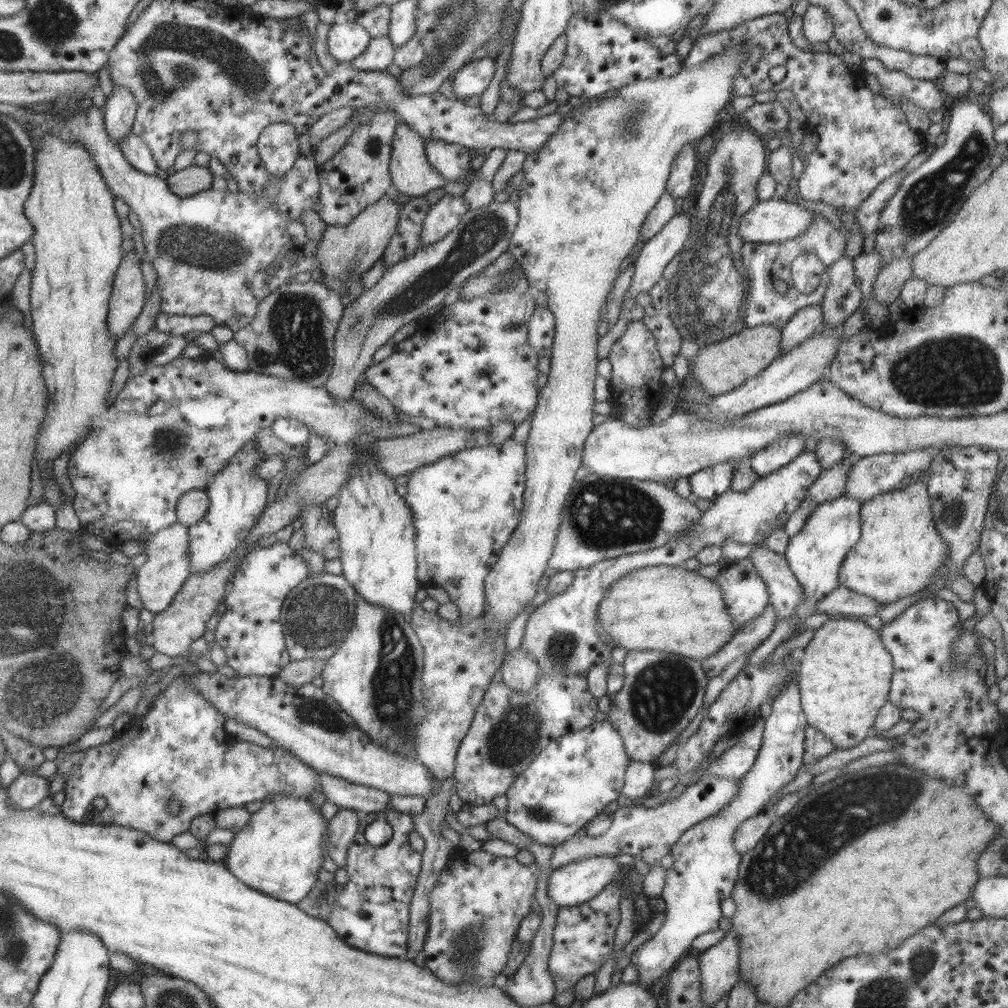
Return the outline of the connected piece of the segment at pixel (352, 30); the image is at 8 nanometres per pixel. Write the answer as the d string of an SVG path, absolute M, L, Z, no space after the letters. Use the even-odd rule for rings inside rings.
M339 19L327 32L327 52L337 63L348 63L365 50L370 40L359 24Z

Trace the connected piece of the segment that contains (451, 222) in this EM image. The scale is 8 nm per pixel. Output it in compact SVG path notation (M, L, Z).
M445 194L427 211L422 222L420 246L441 240L461 220L467 212L468 204L464 196Z

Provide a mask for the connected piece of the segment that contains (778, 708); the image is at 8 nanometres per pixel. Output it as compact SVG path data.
M793 677L772 700L771 712L764 720L757 758L739 779L735 796L715 814L690 826L671 845L668 854L674 861L666 870L659 896L664 900L665 918L657 932L640 944L629 960L629 965L637 973L637 984L641 987L650 988L660 977L669 974L677 960L690 950L689 944L693 938L717 928L717 922L722 917L720 902L730 897L741 858L732 843L733 833L746 818L761 812L763 804L795 778L797 770L803 765L806 726L806 718L800 705L798 680Z

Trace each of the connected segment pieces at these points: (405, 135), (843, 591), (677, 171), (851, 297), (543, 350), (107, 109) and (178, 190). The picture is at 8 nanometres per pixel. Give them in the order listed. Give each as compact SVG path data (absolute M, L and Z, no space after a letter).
M398 121L395 129L395 137L391 142L390 153L390 183L398 193L410 197L423 197L429 190L440 188L444 185L444 178L429 164L425 156L425 142L415 131L411 131L404 122Z
M840 584L817 601L815 613L827 614L829 617L839 614L843 618L862 619L874 616L883 605L884 602L853 592Z
M696 143L683 146L678 156L673 159L665 192L675 198L678 203L687 196L689 188L693 186L693 172L695 172Z
M843 254L827 268L830 282L819 304L822 314L820 327L832 328L842 324L862 300L860 288L855 285L857 278L853 275L852 260L853 257Z
M535 307L527 323L529 346L539 357L549 357L554 333L554 320L551 311L547 307Z
M123 85L112 86L111 93L106 96L102 111L105 132L115 146L119 146L119 140L129 136L129 132L132 131L136 108L136 100L128 88Z
M194 164L175 171L173 175L166 175L167 188L175 195L184 197L211 188L211 180L214 176L207 167Z

